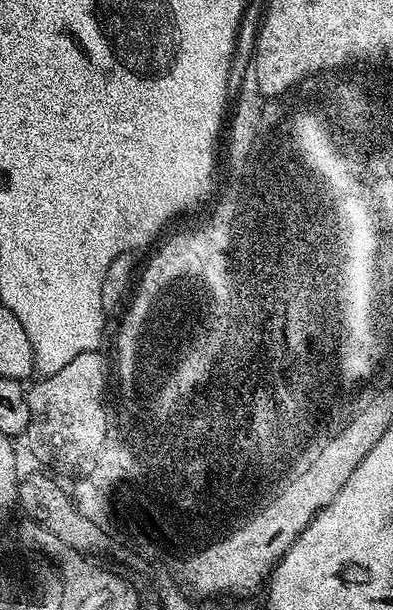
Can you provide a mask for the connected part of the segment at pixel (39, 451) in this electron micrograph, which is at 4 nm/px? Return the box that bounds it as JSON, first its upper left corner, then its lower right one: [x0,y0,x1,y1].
[25,351,109,476]

